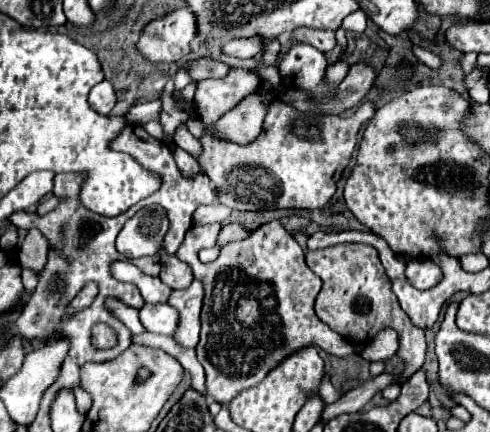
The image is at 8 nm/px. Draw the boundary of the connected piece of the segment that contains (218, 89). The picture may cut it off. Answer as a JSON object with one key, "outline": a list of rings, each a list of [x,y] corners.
{"outline":[[[230,68],[230,72],[220,80],[200,80],[194,94],[196,116],[204,122],[204,128],[214,128],[214,124],[236,106],[236,102],[258,94],[262,78],[244,68]]]}

